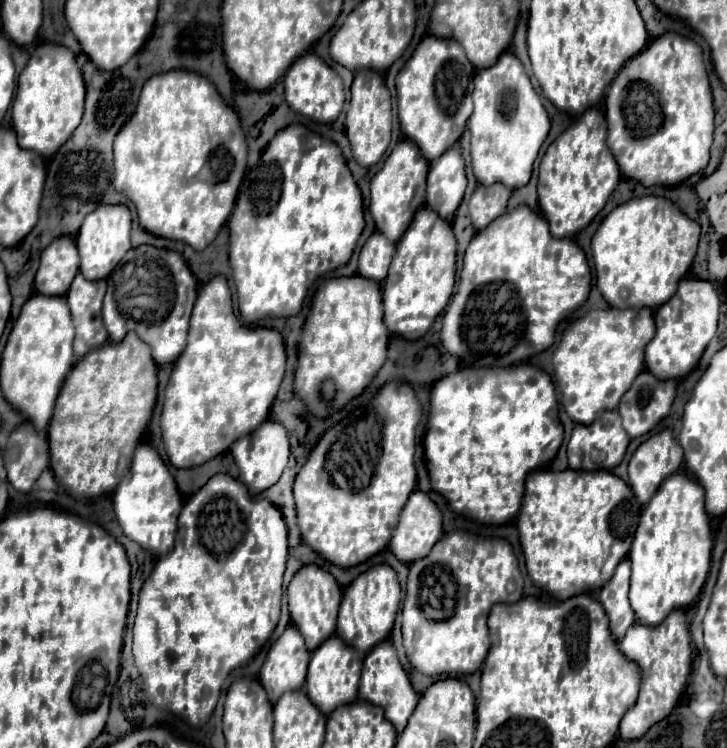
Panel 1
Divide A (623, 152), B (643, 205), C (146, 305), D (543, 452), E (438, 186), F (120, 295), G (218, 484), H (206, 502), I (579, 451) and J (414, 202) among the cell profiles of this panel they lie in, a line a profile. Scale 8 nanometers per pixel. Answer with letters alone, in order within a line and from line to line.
A
B
C F
D
E
G H
I
J

